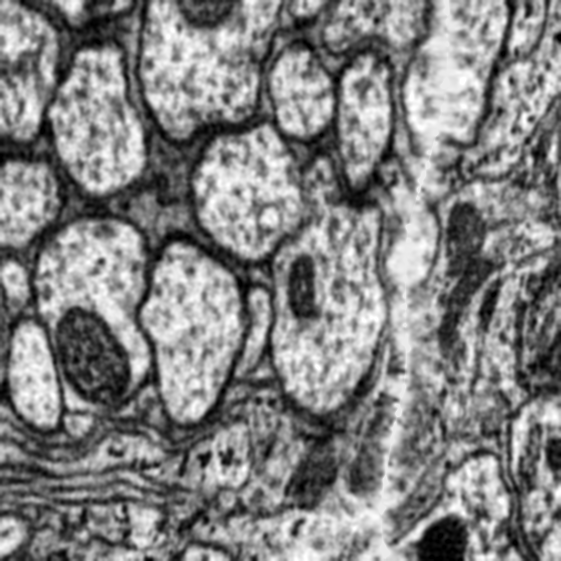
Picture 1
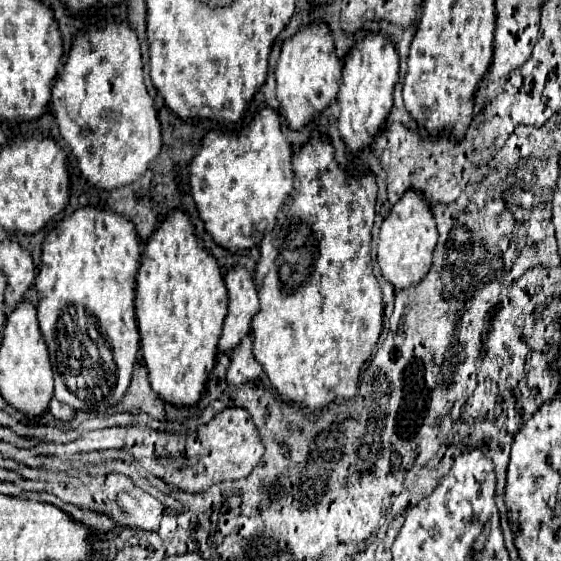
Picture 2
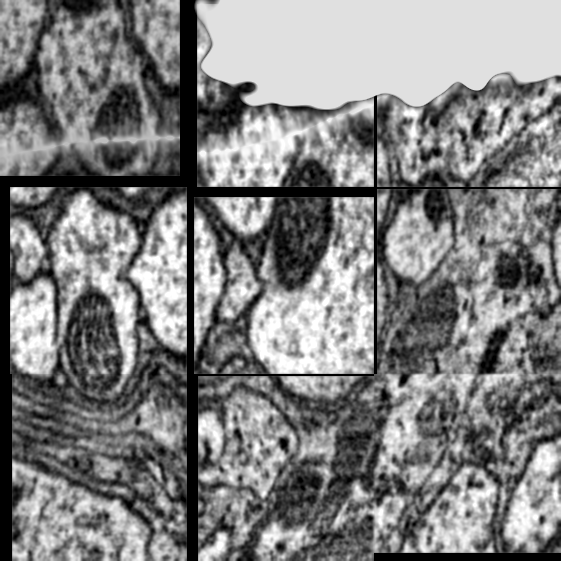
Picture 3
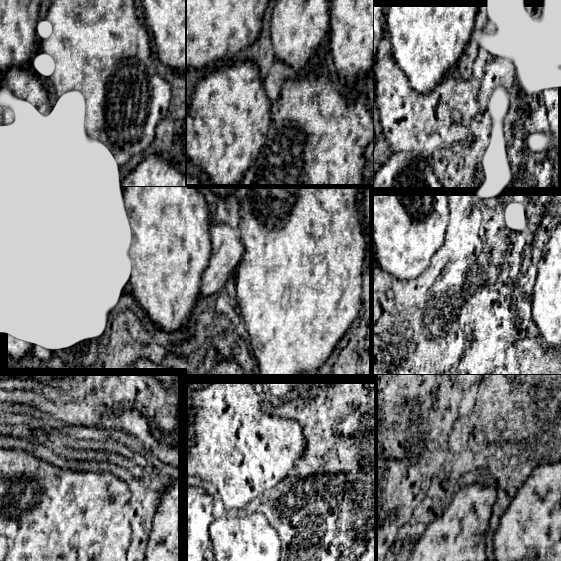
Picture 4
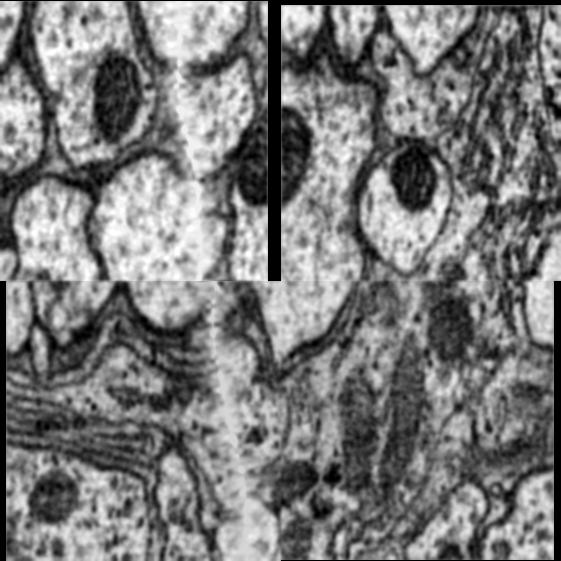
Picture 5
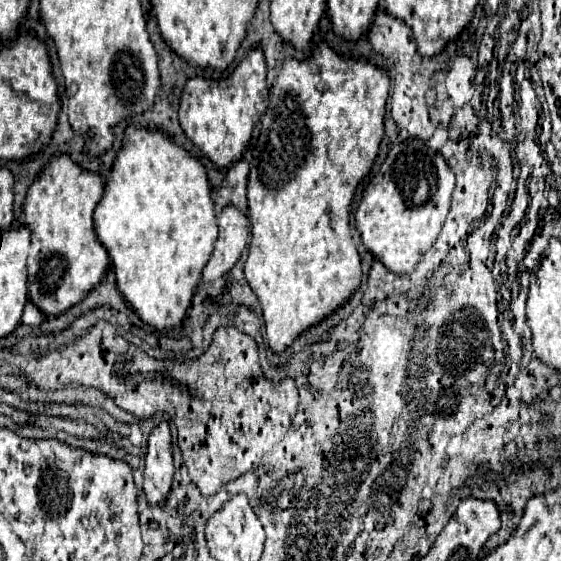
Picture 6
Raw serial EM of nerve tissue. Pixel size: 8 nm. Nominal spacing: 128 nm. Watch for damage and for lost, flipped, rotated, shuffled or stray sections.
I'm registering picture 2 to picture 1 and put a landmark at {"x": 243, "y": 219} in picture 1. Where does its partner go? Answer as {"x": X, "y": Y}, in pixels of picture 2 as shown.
{"x": 236, "y": 220}

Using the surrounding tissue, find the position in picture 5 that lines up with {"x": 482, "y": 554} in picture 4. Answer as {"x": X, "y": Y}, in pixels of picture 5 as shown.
{"x": 471, "y": 547}

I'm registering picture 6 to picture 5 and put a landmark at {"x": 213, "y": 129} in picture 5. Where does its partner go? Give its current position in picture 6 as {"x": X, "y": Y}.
{"x": 228, "y": 133}

